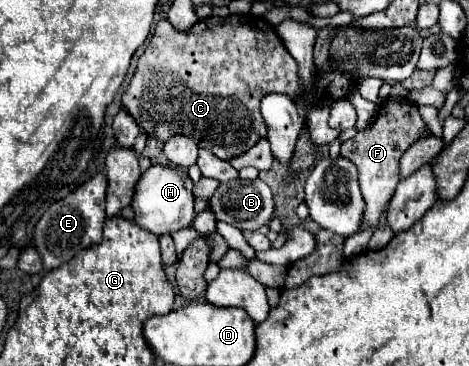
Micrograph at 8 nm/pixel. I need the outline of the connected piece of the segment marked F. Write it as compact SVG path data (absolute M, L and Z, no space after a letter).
M388 99L380 105L380 109L374 117L374 123L370 127L360 131L354 139L342 143L340 155L356 165L362 197L366 201L362 229L374 227L380 221L380 215L386 209L386 203L394 195L394 189L400 181L398 161L400 161L402 153L420 137L424 127L426 125L424 125L424 121L418 113L418 107L414 103L410 103L408 99Z

